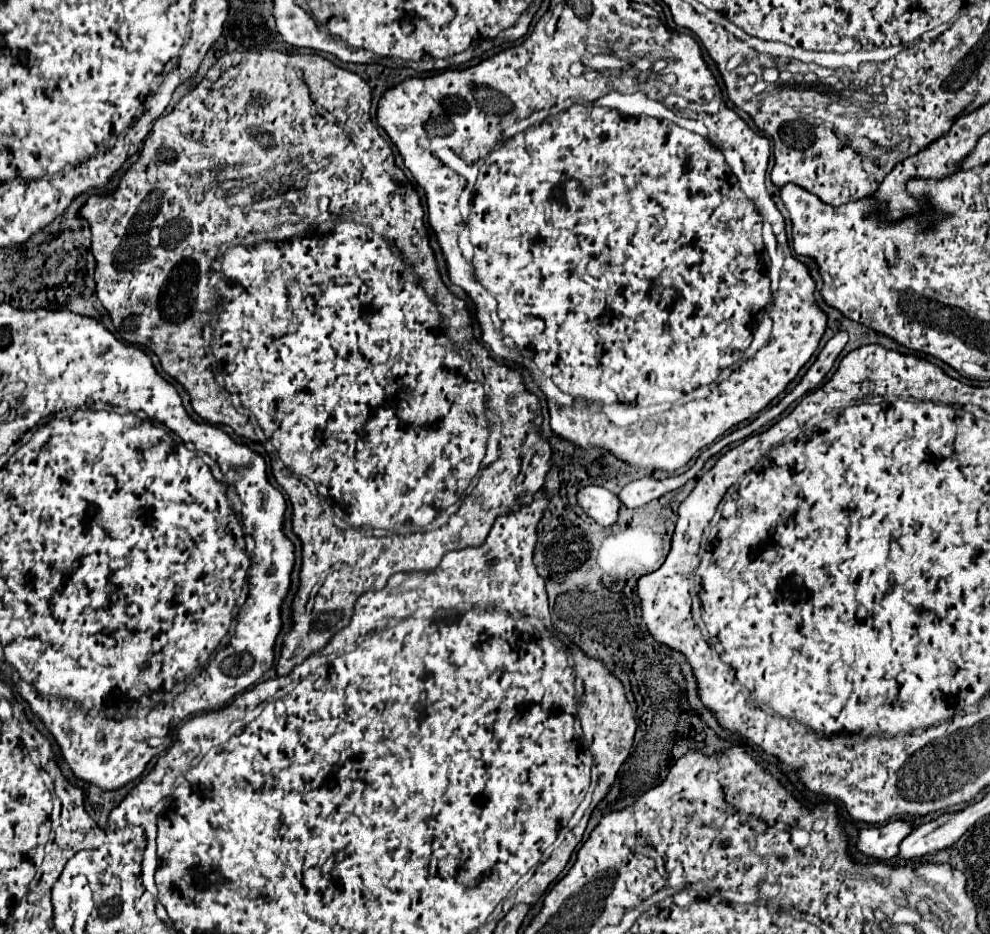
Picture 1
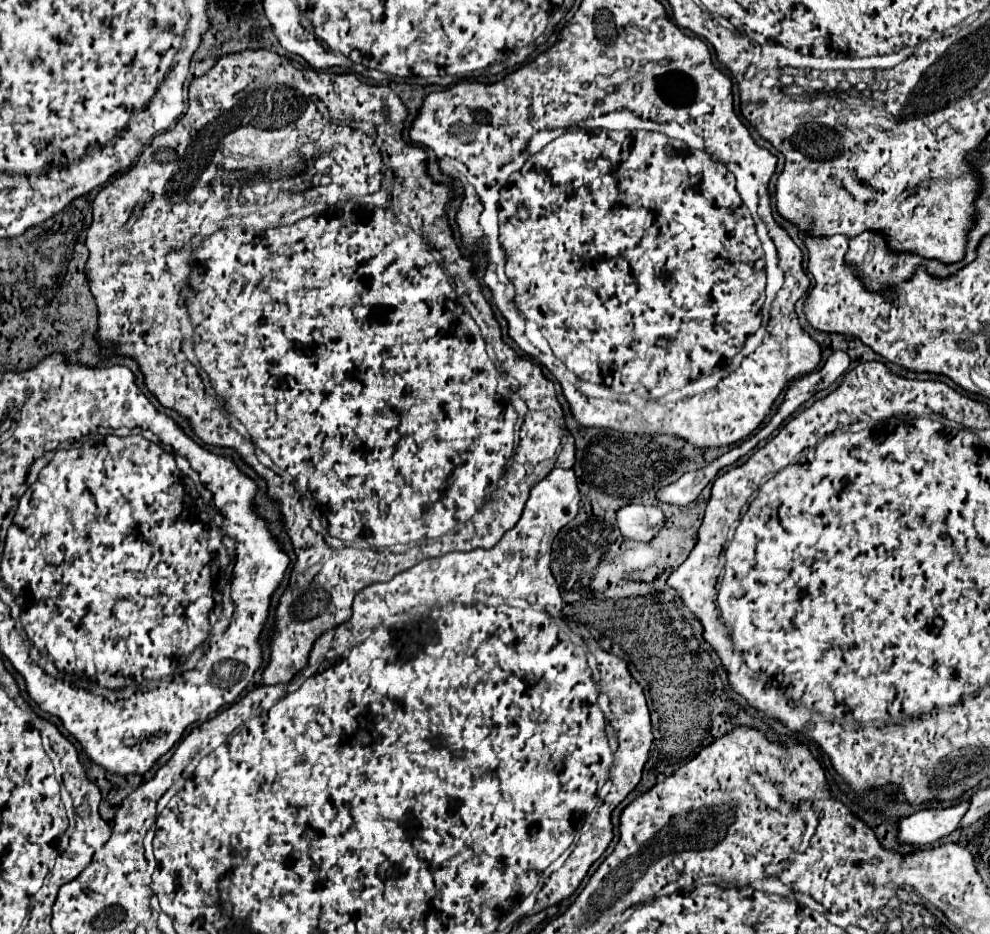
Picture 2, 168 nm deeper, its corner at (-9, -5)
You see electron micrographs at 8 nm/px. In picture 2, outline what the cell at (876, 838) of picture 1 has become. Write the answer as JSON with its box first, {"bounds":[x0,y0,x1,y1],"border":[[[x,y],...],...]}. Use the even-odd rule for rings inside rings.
{"bounds":[900,800,970,846],"border":[[[962,800],[948,808],[924,808],[900,822],[900,842],[912,846],[928,846],[942,836],[954,832],[966,814],[970,800]]]}

